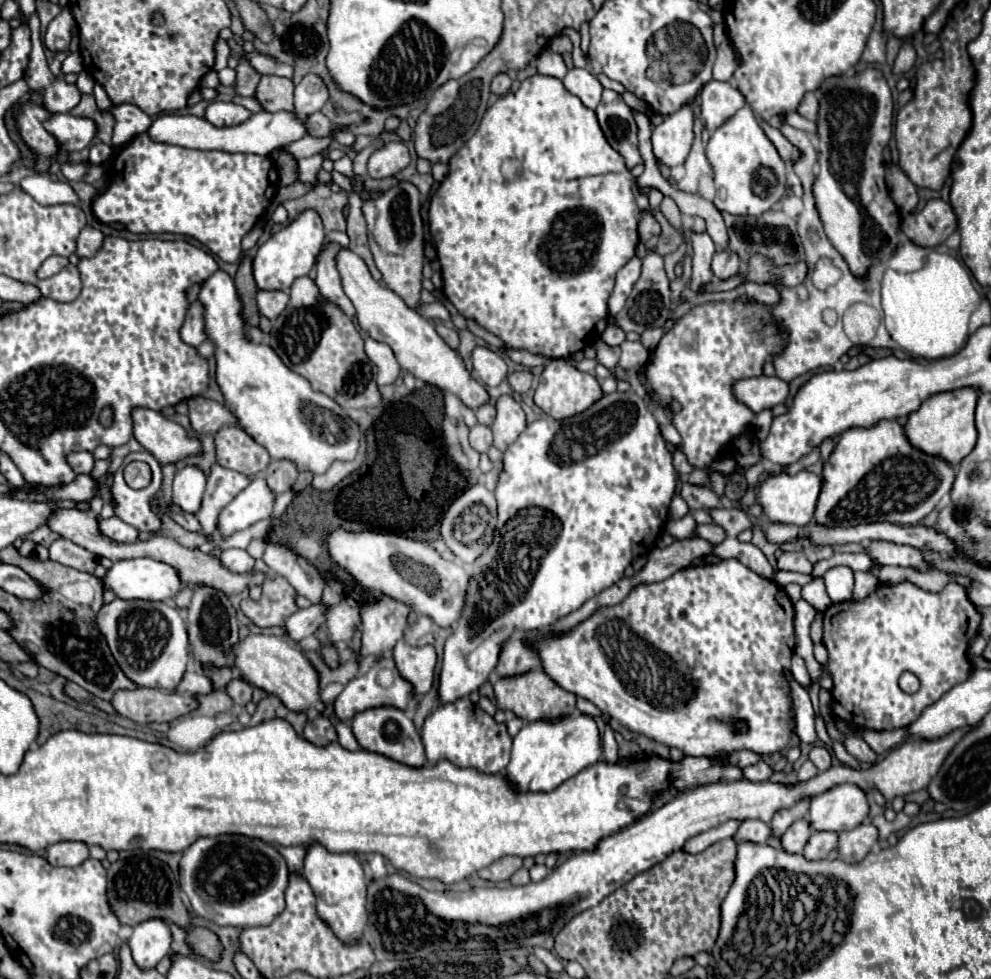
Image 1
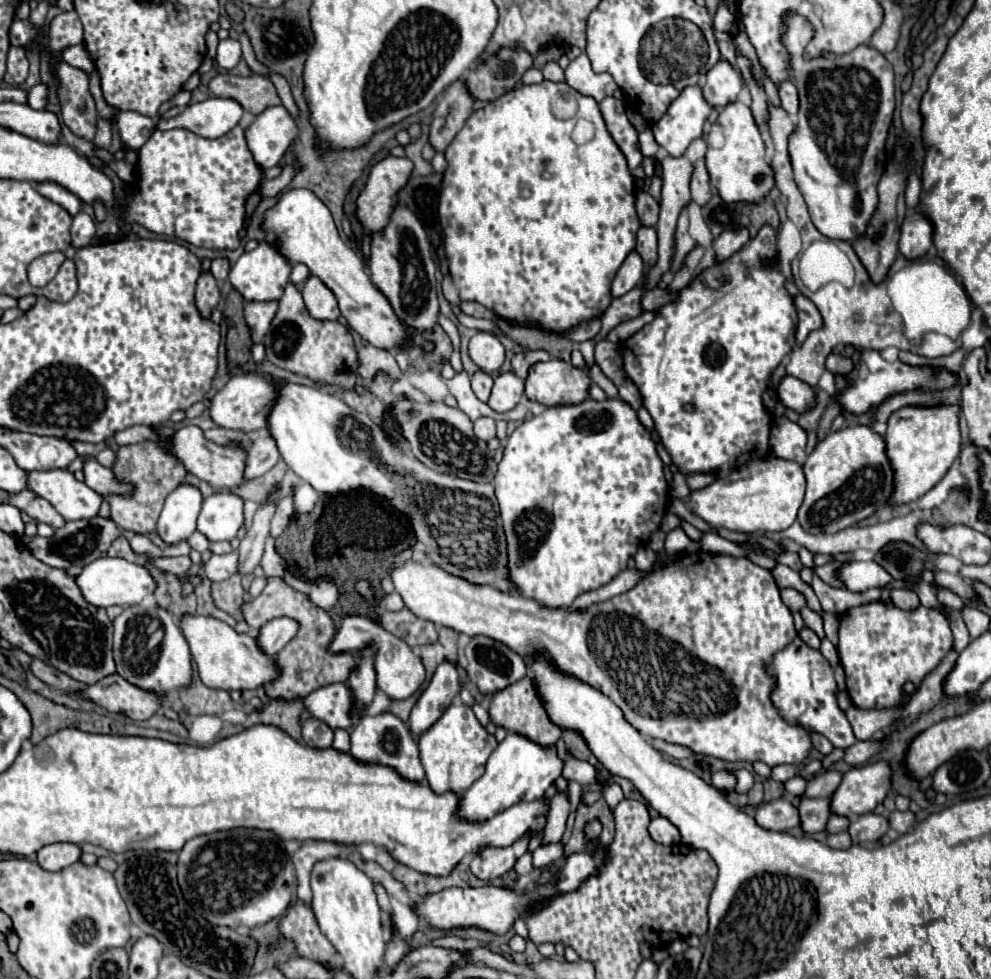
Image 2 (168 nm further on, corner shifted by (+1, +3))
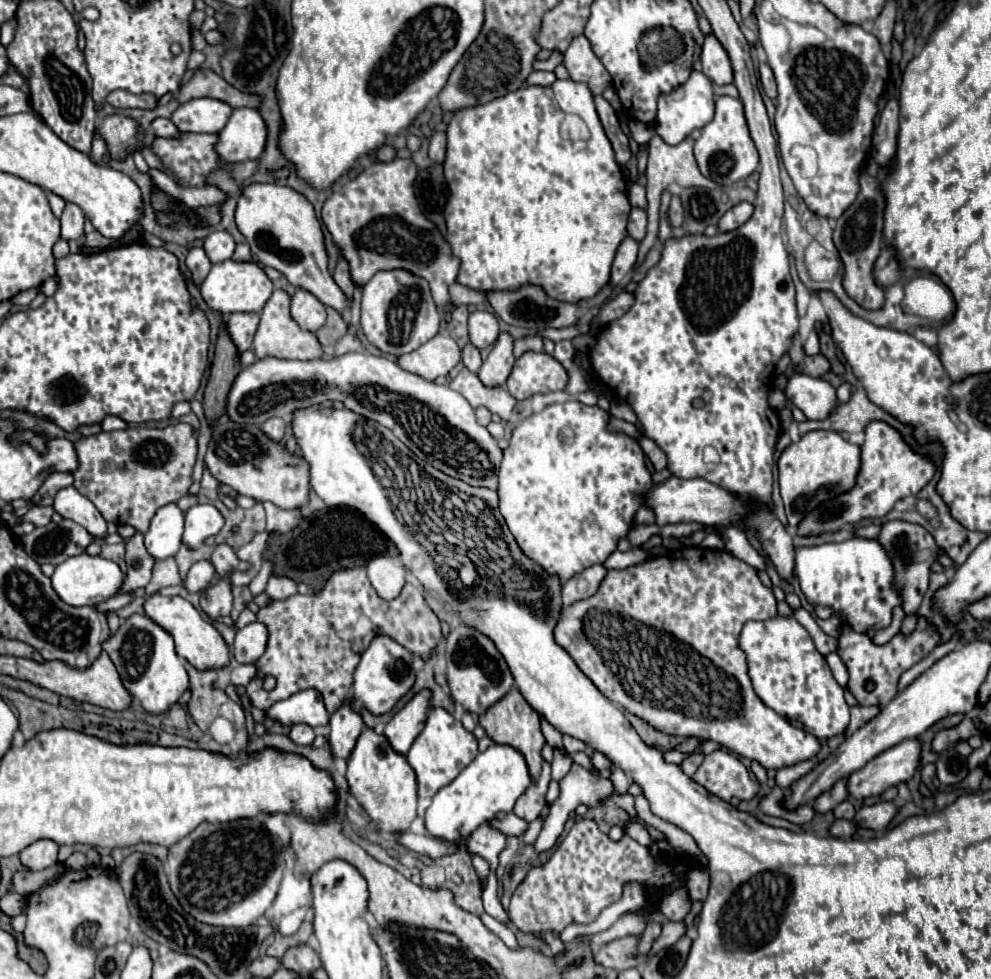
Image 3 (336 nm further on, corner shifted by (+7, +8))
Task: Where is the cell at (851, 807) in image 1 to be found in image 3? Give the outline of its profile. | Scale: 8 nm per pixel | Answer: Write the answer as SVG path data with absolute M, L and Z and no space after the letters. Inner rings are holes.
M903 740L901 744L881 752L847 778L849 798L865 800L883 794L891 786L907 782L919 764L919 752L921 746L917 740Z

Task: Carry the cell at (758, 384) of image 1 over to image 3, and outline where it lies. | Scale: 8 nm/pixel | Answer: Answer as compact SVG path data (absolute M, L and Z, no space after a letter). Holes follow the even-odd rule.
M795 372L785 386L785 396L793 402L809 420L823 420L837 404L835 388L821 380L801 372Z

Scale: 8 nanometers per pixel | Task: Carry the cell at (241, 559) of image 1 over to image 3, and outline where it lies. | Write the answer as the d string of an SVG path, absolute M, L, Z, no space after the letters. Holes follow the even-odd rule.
M199 560L191 566L189 574L187 574L187 580L183 582L185 588L189 592L197 592L197 590L205 590L211 582L211 578L215 576L215 566L211 560Z

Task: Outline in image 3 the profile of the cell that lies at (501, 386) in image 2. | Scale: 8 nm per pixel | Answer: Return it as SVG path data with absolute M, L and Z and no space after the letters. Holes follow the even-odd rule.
M501 334L479 370L481 382L489 388L505 386L505 378L509 378L509 370L513 370L513 362L513 340L509 334Z

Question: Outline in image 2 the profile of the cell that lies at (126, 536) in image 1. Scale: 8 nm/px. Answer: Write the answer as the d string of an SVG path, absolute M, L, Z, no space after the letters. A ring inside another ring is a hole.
M95 517L91 521L69 521L63 527L55 529L55 533L51 537L23 537L25 547L45 565L55 567L55 569L67 569L71 565L87 565L91 561L95 561L97 557L101 557L101 553L105 553L109 549L109 545L121 535L119 527L115 525L115 521L111 519L103 519L103 517Z

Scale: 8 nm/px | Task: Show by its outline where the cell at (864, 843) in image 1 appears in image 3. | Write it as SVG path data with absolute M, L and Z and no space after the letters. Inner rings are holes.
M881 802L875 806L863 806L855 814L855 824L861 828L869 828L869 830L885 830L887 824L891 822L891 818L895 816L895 812L897 812L895 802Z

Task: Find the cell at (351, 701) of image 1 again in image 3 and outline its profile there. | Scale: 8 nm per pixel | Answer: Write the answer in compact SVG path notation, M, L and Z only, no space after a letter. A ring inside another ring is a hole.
M313 688L301 690L287 700L275 702L267 710L267 716L289 726L299 722L309 724L313 728L329 724L329 712L325 710L325 702L321 702L321 696Z

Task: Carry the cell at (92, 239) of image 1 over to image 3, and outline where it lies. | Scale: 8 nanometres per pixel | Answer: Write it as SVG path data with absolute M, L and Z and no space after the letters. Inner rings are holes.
M67 202L61 214L61 238L79 240L83 236L83 222L85 222L83 210L77 204Z

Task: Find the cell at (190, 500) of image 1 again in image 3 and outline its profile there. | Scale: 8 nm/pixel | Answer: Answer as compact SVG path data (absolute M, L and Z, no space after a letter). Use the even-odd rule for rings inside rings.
M169 502L157 510L151 526L145 534L145 548L155 560L165 560L177 554L181 548L185 526L185 512L177 502Z

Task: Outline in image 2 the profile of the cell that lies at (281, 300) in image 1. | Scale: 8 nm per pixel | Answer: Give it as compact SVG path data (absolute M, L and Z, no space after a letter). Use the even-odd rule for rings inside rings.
M271 301L271 303L245 303L245 321L249 325L253 343L263 341L269 325L271 325L271 319L275 317L275 311L277 311L277 301Z

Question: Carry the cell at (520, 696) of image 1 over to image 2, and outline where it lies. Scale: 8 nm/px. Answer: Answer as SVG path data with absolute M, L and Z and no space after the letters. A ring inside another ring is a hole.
M523 677L519 683L513 683L511 687L491 695L489 717L497 727L503 727L511 733L519 733L519 735L531 739L533 743L537 743L541 747L551 747L561 737L561 729L549 721L549 717L543 709L543 703L541 703L535 687L533 687L531 677Z

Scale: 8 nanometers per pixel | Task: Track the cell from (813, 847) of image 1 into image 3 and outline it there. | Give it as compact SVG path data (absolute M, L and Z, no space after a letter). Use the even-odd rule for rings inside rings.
M845 800L845 802L841 802L835 810L833 810L833 816L837 818L837 820L853 820L853 816L855 816L855 808L853 808L853 804L849 802L849 800Z

